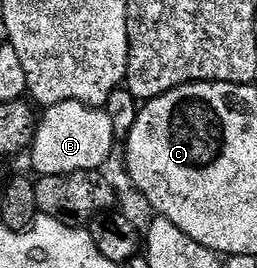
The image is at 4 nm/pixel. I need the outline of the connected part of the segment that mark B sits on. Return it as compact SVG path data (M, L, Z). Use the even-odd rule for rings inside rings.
M62 102L46 107L38 119L29 156L36 175L68 174L86 170L102 171L115 146L115 122L106 109L80 102Z

